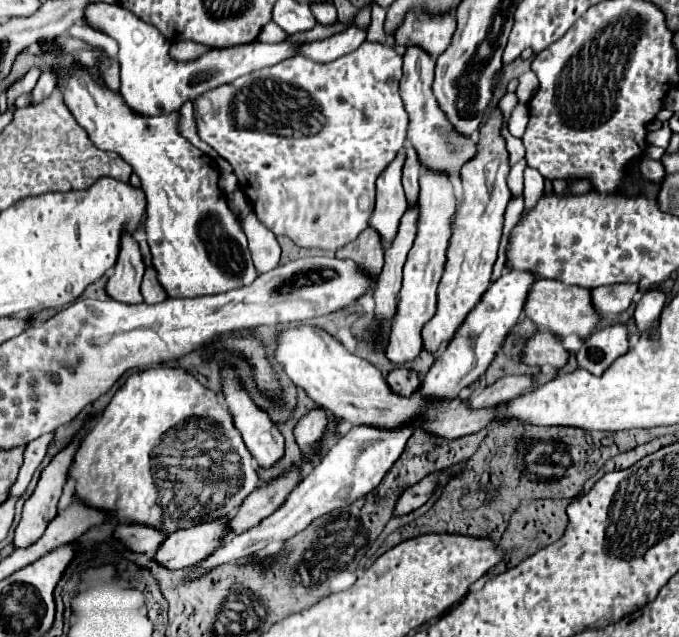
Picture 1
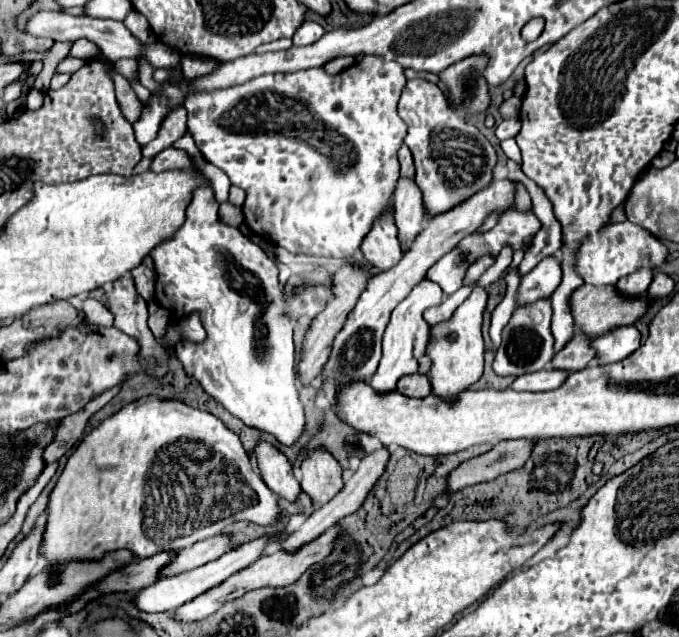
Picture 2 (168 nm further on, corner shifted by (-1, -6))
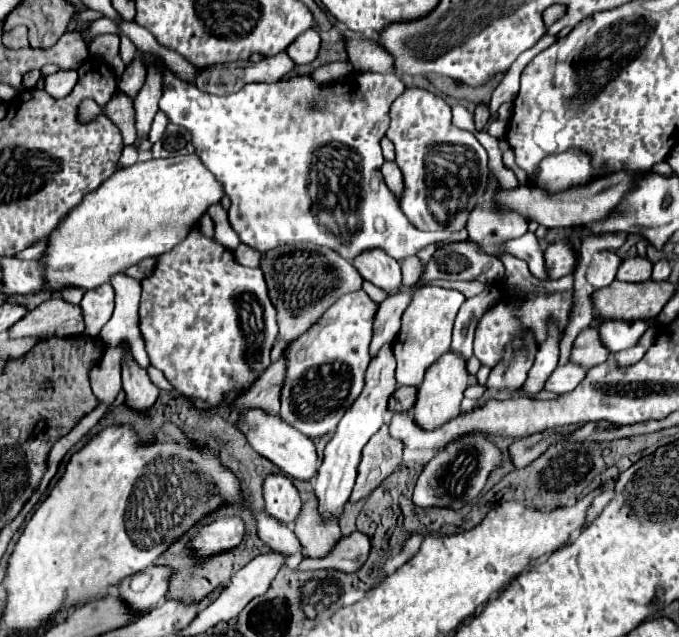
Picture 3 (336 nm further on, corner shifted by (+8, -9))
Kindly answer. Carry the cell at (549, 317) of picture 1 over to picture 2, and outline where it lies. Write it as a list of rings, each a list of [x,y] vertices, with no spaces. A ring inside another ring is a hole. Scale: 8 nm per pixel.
[[[584,284],[580,286],[574,294],[572,294],[572,300],[570,300],[570,306],[572,306],[572,316],[574,316],[574,324],[584,332],[584,334],[590,334],[590,336],[600,336],[612,328],[618,328],[618,326],[626,326],[626,324],[634,324],[636,320],[640,320],[646,310],[650,308],[654,300],[648,296],[648,294],[640,294],[640,296],[624,296],[616,290],[616,286],[608,286],[608,288],[596,288],[592,284]]]

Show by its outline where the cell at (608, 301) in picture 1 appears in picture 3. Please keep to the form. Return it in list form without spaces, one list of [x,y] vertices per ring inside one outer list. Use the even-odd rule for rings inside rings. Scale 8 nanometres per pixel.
[[[627,257],[623,261],[623,267],[617,273],[619,281],[627,281],[627,283],[643,283],[647,279],[651,279],[651,261],[643,259],[643,257]]]

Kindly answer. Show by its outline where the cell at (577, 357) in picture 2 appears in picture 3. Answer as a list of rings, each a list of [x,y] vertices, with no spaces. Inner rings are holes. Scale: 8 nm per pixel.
[[[593,327],[583,329],[571,349],[571,363],[581,365],[585,369],[591,369],[603,361],[607,361],[607,349],[599,343],[599,331]]]

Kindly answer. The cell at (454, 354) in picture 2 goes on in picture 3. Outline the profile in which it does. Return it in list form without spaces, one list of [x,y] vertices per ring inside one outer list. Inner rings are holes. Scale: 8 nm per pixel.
[[[449,349],[445,355],[441,355],[425,373],[425,379],[419,387],[415,407],[411,409],[411,415],[415,421],[421,423],[421,427],[427,427],[427,431],[441,427],[447,423],[447,419],[453,419],[461,411],[461,401],[463,401],[463,391],[469,385],[469,371],[467,371],[467,361],[461,353]]]

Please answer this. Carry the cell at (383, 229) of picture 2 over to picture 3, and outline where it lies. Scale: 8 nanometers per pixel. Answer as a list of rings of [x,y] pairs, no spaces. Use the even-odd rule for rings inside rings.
[[[367,249],[353,259],[353,267],[363,279],[395,293],[401,283],[401,265],[381,249]]]

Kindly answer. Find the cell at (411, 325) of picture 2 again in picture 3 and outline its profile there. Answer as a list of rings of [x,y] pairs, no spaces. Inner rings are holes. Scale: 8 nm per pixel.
[[[385,343],[369,363],[369,369],[367,369],[367,375],[365,375],[365,387],[363,387],[359,399],[355,399],[351,403],[351,407],[345,411],[333,439],[325,447],[325,457],[323,457],[323,463],[319,467],[319,477],[317,477],[317,483],[315,483],[315,495],[319,497],[319,511],[323,515],[335,515],[339,519],[339,515],[341,515],[341,511],[343,511],[349,495],[351,495],[355,477],[357,477],[357,465],[361,461],[361,449],[367,445],[367,441],[385,423],[383,417],[389,411],[387,399],[395,389],[397,389],[397,381],[395,381],[393,343]]]

